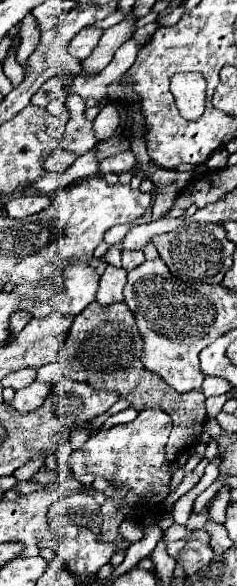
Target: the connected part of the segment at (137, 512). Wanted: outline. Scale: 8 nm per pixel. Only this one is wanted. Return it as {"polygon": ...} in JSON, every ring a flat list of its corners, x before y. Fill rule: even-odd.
{"polygon":[[146,409,140,411,140,415,132,423,114,425,110,429,100,429,90,441,82,445,82,449,72,451,70,455,70,469,74,475,82,477,86,473,92,473,96,477,106,479,116,489,126,489,126,497,114,499,108,497,102,505,102,527,98,541,114,543,118,551,126,551,130,543,120,535,120,525,128,519,144,519,144,517,162,517,166,509,158,509,164,505,164,499,168,497,168,485,172,477,170,465,176,463,176,459,166,457,166,443,168,435,172,431,172,419,162,409]]}

